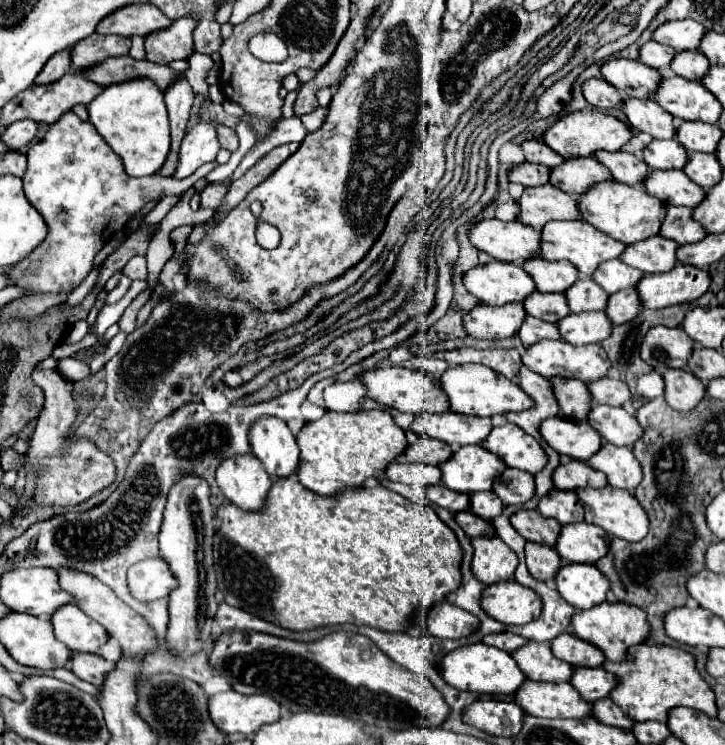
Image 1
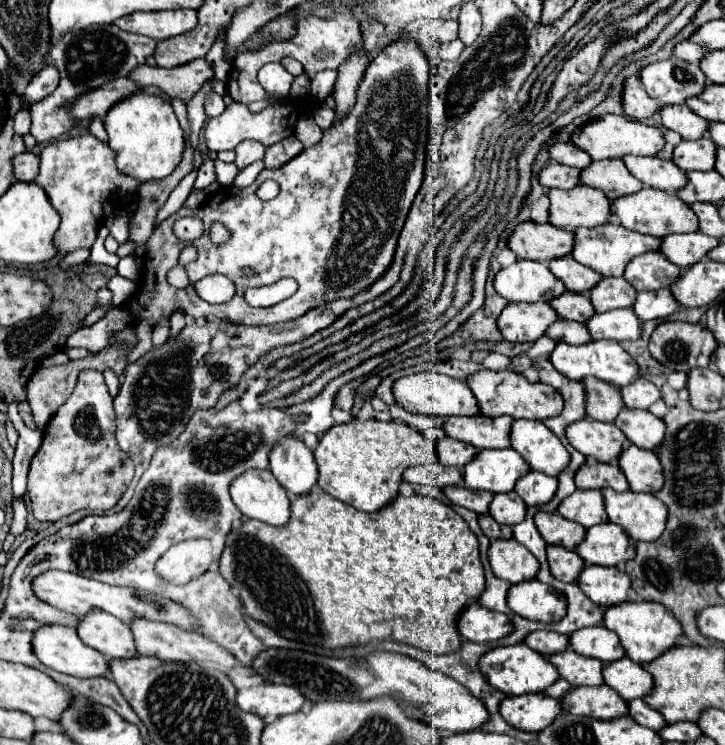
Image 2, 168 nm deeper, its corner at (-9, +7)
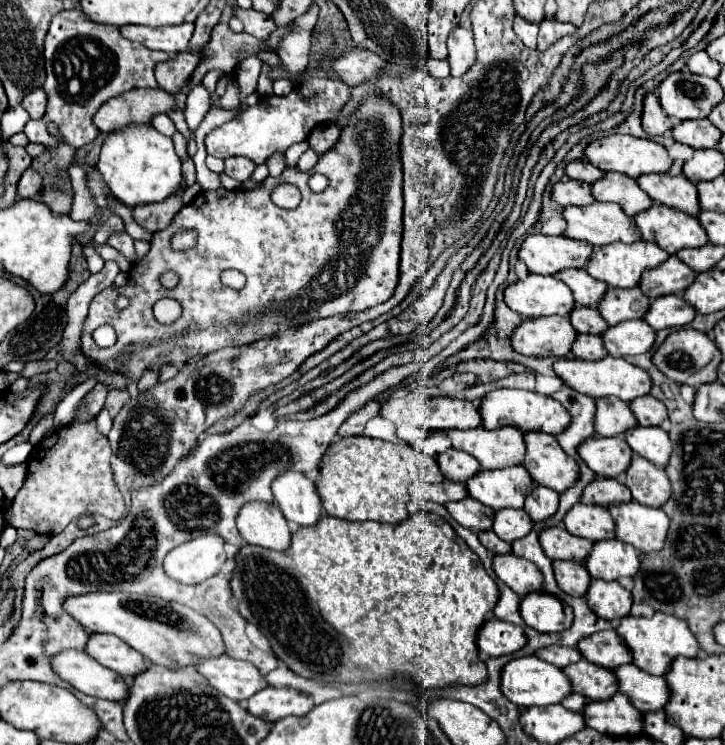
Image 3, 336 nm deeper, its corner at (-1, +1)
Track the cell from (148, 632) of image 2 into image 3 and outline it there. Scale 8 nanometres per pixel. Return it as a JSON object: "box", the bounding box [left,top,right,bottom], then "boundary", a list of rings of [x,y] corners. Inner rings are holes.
{"box":[196,655,268,703],"boundary":[[[228,655],[198,663],[196,671],[204,675],[210,681],[210,685],[216,687],[222,695],[238,703],[250,699],[260,689],[268,687],[266,679],[252,663],[238,661]]]}

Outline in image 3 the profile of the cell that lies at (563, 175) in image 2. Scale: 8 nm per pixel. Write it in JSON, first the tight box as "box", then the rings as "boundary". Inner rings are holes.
{"box":[552,179,594,207],"boundary":[[[574,179],[558,181],[552,189],[552,199],[556,203],[560,203],[562,207],[570,207],[570,205],[584,207],[584,205],[594,203],[592,187],[588,183],[580,183],[580,181],[574,181]]]}

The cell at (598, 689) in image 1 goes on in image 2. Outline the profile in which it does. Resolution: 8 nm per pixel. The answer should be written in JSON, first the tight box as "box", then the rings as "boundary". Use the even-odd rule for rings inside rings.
{"box":[602,657,652,701],"boundary":[[[622,657],[618,661],[604,665],[602,677],[604,677],[604,683],[608,687],[616,689],[616,693],[624,701],[630,701],[630,699],[636,699],[636,697],[640,699],[652,689],[650,673],[644,671],[638,663],[634,663],[628,657]]]}

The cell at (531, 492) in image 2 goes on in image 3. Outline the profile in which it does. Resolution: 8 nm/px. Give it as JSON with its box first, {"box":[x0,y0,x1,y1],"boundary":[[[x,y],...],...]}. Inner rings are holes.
{"box":[524,487,560,521],"boundary":[[[534,487],[534,491],[528,495],[524,503],[524,511],[534,519],[534,521],[544,521],[556,513],[560,495],[548,487]]]}

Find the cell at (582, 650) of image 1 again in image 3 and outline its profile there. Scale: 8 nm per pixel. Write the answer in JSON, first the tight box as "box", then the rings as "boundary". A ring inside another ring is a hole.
{"box":[578,629,632,669],"boundary":[[[614,629],[600,631],[596,635],[590,635],[588,639],[582,639],[578,643],[578,651],[586,661],[606,669],[616,669],[624,663],[632,663],[632,651],[628,651],[628,645]]]}

